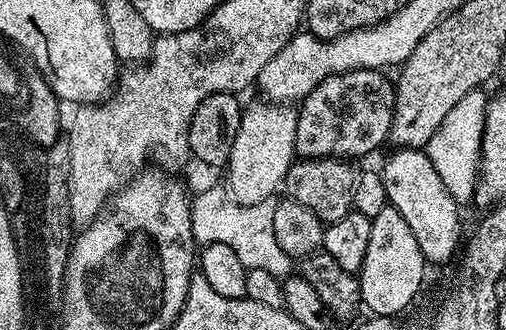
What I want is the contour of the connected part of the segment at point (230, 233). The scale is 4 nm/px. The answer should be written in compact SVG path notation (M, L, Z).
M218 184L196 195L192 201L191 223L195 241L201 246L209 243L228 244L248 270L260 268L275 277L286 277L292 271L293 260L282 251L277 236L274 235L274 211L274 203L269 200L251 206L234 204L226 187Z

